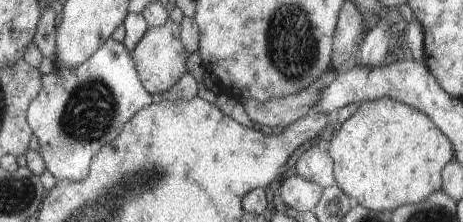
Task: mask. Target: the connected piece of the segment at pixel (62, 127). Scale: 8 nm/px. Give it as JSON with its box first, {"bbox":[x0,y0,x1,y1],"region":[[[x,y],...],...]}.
{"bbox":[27,38,152,182],"region":[[[109,38],[87,60],[75,67],[55,65],[51,72],[41,75],[41,89],[27,111],[28,124],[33,128],[39,144],[39,153],[44,165],[58,182],[59,180],[81,181],[88,175],[91,159],[117,137],[121,127],[152,102],[152,95],[141,85],[131,53],[122,43]]]}

